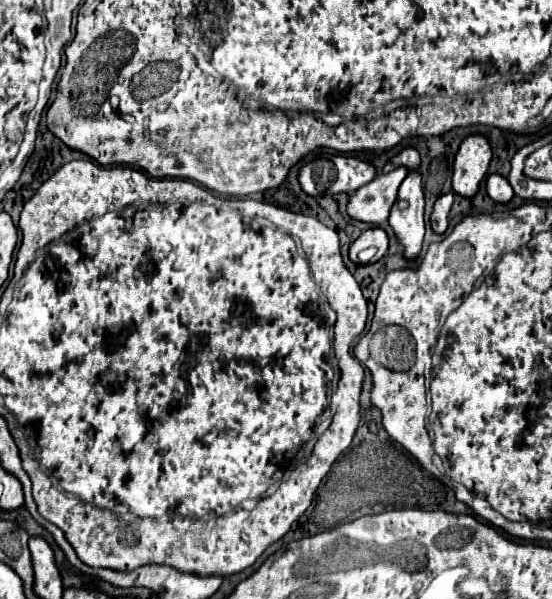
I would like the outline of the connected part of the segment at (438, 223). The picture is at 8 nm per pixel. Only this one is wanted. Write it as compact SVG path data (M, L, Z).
M447 193L447 195L441 195L435 203L435 209L431 213L431 229L439 235L443 235L449 227L449 211L451 211L451 205L453 205L453 193Z

